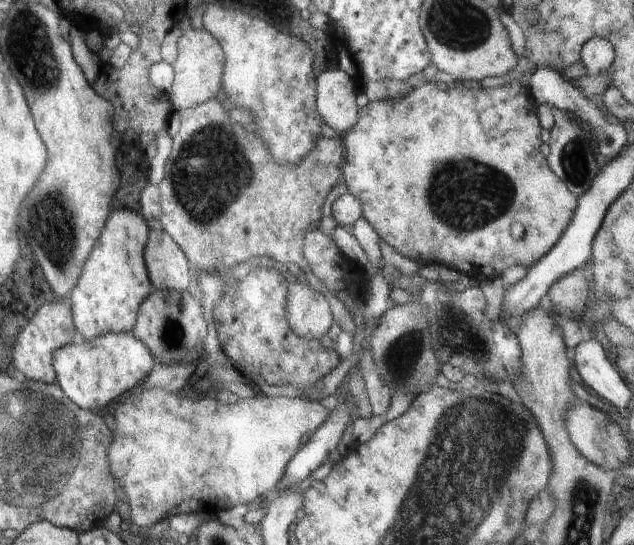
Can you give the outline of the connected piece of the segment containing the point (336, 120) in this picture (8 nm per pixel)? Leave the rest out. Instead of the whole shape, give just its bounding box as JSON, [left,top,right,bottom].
[316,66,357,136]

